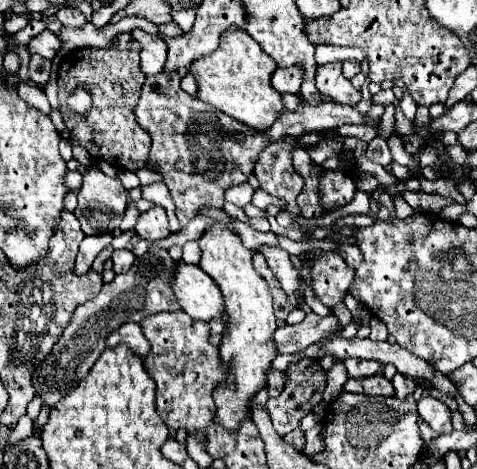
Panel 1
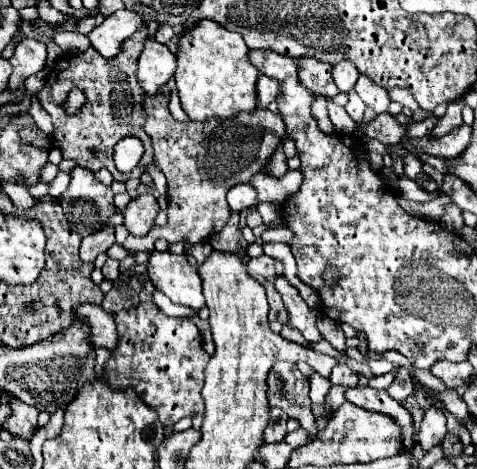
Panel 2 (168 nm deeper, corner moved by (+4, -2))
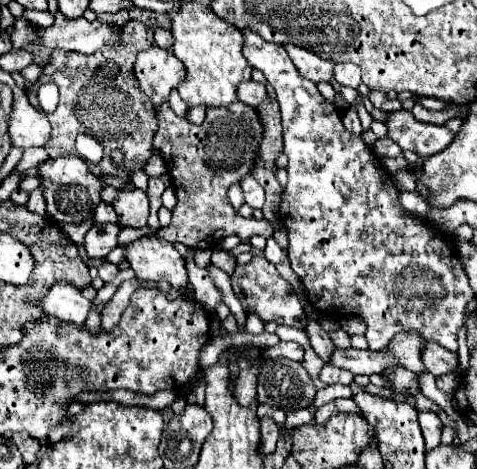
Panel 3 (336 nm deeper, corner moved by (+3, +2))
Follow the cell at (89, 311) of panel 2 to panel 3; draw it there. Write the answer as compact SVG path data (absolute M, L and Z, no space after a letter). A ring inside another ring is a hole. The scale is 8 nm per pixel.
M56 282L50 292L42 298L42 308L60 318L62 322L72 322L76 326L84 326L86 318L92 310L92 302L82 296L82 292L70 282Z

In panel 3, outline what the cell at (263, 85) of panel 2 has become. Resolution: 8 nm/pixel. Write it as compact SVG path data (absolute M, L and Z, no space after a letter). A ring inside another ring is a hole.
M248 80L238 86L238 100L248 106L256 108L260 102L266 102L266 98L268 98L268 92L266 92L266 84L262 82Z

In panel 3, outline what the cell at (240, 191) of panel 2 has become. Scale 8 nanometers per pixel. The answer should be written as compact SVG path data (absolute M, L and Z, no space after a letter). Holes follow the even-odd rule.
M248 174L242 182L240 182L240 188L244 192L244 200L248 206L252 208L262 208L264 206L264 190L262 186L252 178L252 174Z

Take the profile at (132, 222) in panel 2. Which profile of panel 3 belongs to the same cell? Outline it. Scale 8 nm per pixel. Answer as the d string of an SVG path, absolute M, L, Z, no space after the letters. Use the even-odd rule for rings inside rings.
M120 190L118 198L114 200L114 210L122 222L122 226L130 228L144 228L150 216L150 206L148 206L148 196L144 190Z

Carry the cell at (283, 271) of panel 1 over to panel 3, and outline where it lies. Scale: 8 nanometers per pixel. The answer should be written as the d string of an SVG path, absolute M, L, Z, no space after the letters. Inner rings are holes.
M308 320L308 326L304 328L304 332L306 332L306 336L310 338L310 344L312 344L312 348L314 348L314 352L324 360L324 362L328 362L328 356L332 354L332 340L330 340L330 336L320 328L320 324L316 322L316 320Z

